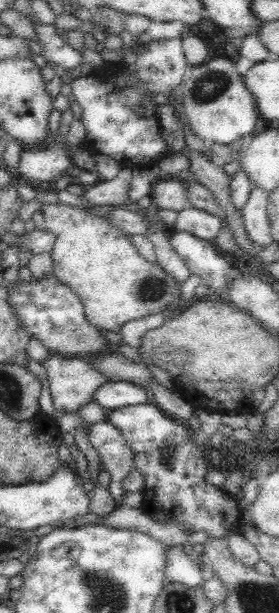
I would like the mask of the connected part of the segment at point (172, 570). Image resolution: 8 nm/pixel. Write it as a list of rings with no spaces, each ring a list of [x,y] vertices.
[[[183,546],[169,547],[166,561],[165,579],[178,582],[186,587],[201,587],[206,580],[204,569],[198,565],[195,558]]]

